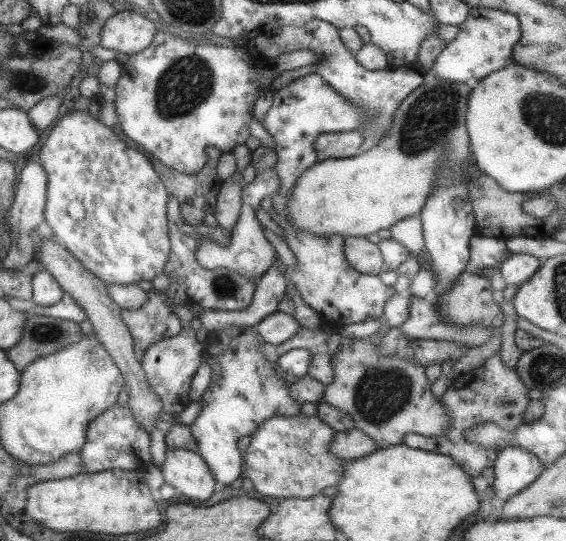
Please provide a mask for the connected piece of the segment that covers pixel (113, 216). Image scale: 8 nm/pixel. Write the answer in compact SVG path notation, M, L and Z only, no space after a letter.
M73 108L53 125L37 157L47 174L43 225L57 244L95 274L103 285L149 281L162 273L170 250L166 218L168 193L145 153L126 144L88 112Z

